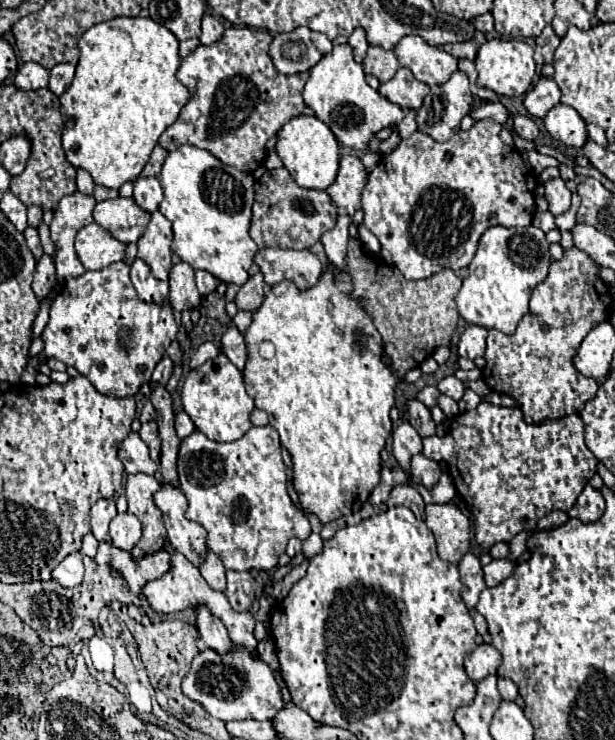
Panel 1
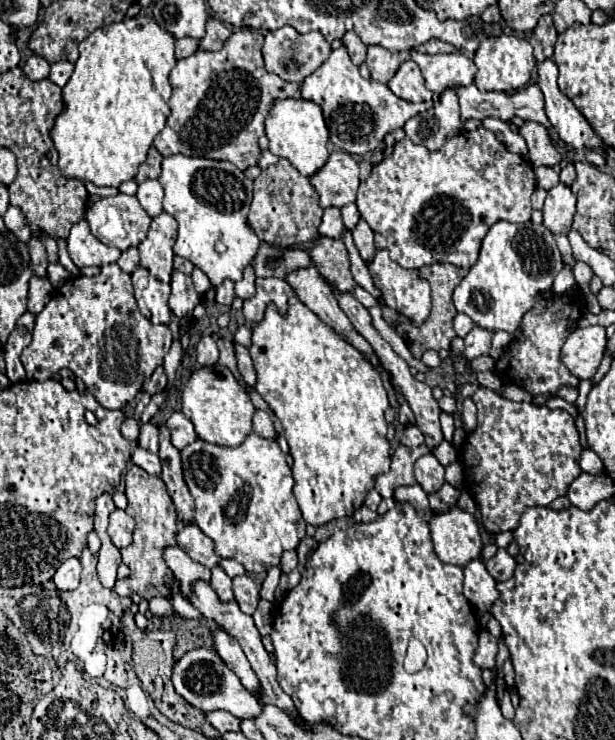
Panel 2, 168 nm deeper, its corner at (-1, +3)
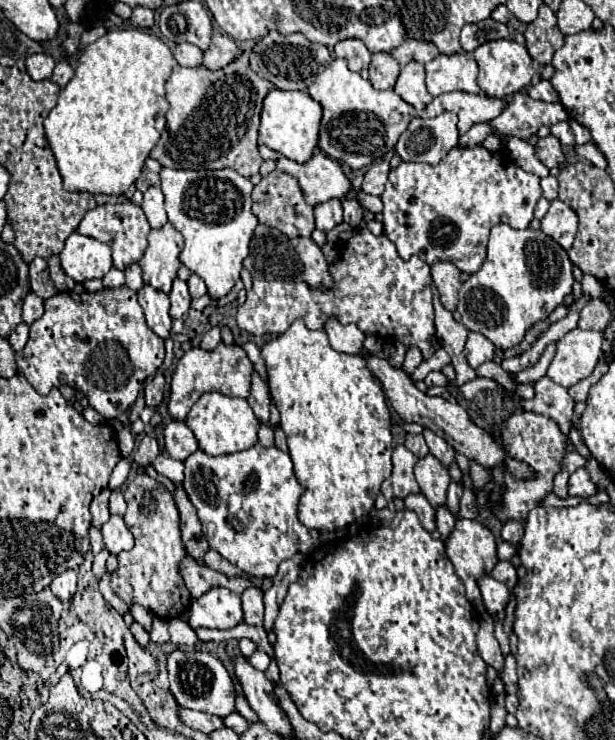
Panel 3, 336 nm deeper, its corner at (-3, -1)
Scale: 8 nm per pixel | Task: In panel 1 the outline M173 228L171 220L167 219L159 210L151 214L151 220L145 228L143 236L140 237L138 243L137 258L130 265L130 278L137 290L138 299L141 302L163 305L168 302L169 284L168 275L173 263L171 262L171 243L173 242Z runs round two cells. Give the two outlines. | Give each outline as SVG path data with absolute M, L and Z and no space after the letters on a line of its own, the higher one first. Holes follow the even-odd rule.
M157 210L151 214L151 220L143 236L136 243L137 258L147 263L153 276L160 281L168 282L168 275L173 265L171 262L173 236L171 220Z
M135 258L134 263L130 265L130 278L141 302L156 305L168 302L170 290L168 282L160 281L153 276L149 265L141 259Z

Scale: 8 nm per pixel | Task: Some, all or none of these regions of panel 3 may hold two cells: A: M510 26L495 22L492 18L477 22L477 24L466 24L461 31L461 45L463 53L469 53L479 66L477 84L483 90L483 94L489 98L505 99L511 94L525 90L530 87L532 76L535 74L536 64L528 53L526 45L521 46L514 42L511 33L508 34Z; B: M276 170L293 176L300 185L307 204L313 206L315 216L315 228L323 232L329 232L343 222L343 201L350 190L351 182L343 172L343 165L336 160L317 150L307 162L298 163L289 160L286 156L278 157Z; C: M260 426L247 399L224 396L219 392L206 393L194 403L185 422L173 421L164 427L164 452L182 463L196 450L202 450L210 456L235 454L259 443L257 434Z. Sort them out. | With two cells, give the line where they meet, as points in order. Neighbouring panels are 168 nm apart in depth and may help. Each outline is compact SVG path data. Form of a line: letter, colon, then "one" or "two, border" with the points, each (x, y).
A: two, border (509, 38), (485, 41), (478, 45), (470, 54)
B: two, border (343, 200), (341, 198), (330, 198), (313, 206)
C: two, border (185, 422), (185, 425), (193, 434), (199, 449)

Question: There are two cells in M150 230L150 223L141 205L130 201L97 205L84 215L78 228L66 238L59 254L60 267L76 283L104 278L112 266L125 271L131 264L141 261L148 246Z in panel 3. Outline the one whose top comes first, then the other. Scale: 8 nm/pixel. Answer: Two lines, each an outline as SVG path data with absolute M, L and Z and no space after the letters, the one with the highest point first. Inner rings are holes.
M129 201L119 204L97 205L96 208L84 215L75 231L108 244L112 250L113 267L125 271L131 264L141 261L148 246L150 230L150 223L148 223L141 205L138 206Z
M74 231L59 254L60 267L74 282L101 279L113 266L112 250L108 244Z

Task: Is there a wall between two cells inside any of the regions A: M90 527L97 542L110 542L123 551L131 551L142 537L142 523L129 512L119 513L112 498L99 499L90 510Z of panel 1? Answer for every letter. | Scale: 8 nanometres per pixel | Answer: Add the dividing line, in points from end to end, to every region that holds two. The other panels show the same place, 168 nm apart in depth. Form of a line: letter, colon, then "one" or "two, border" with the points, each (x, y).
A: two, border (118, 512), (108, 525), (107, 532), (110, 542)

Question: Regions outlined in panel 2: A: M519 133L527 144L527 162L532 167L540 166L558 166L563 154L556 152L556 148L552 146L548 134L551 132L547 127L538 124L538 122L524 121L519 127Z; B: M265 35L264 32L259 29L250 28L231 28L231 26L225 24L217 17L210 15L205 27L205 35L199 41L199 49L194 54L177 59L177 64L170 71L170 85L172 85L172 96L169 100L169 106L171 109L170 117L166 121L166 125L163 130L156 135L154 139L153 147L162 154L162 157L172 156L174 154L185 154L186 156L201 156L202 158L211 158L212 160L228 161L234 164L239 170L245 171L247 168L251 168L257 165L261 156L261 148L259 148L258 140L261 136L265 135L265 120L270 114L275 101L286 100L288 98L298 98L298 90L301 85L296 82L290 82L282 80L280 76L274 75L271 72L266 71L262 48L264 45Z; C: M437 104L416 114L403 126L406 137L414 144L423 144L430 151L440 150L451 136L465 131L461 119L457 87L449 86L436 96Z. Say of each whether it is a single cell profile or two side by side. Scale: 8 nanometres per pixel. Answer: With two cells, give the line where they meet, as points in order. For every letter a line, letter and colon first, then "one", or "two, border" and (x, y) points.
A: one
B: two, border (232, 28), (230, 35), (219, 49), (199, 49)
C: one

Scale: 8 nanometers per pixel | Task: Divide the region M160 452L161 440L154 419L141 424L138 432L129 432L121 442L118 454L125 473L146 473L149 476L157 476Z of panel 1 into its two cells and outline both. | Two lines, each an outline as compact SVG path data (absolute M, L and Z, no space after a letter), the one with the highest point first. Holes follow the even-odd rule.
M154 419L141 424L141 427L138 430L138 435L140 435L141 440L146 443L146 447L150 451L151 459L158 462L161 452L161 440L159 439L156 420Z
M129 432L129 435L121 442L118 454L125 473L146 473L149 476L157 476L158 462L151 459L150 451L138 432Z

